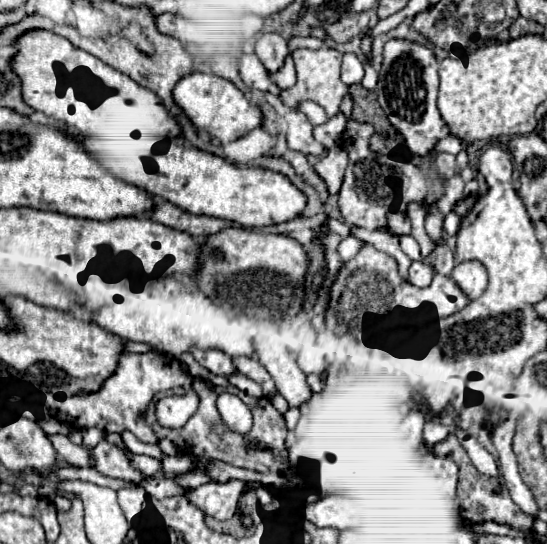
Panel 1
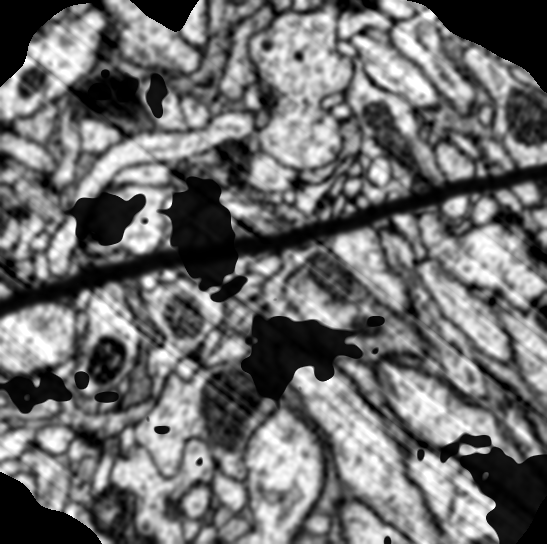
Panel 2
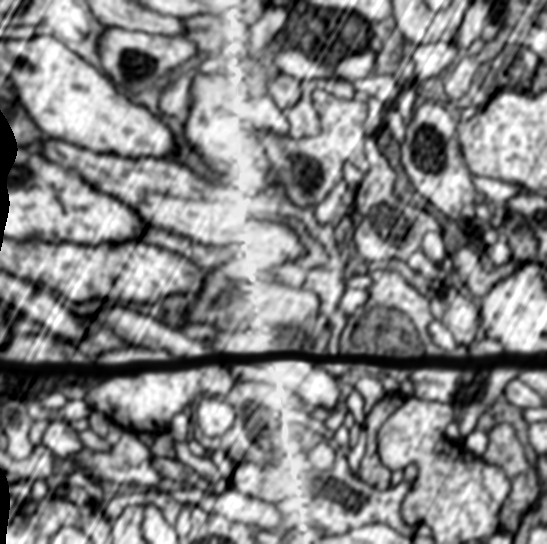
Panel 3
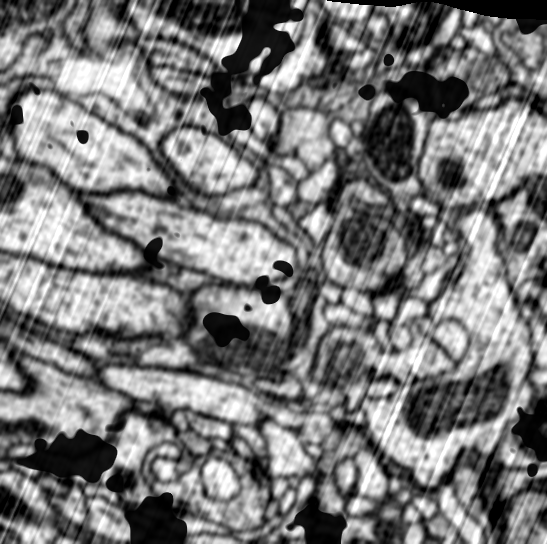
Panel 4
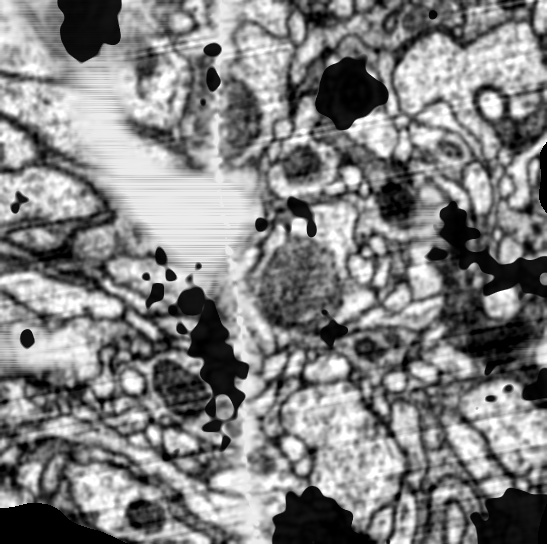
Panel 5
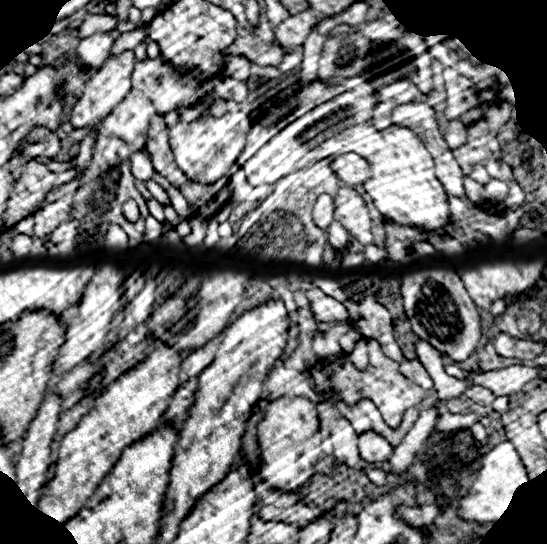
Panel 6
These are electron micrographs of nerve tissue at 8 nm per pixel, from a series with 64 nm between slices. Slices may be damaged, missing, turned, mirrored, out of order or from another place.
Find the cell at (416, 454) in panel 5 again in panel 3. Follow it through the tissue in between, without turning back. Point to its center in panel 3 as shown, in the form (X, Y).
(502, 450)

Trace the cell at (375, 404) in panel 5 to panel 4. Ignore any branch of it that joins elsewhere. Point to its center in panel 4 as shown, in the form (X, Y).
(426, 507)

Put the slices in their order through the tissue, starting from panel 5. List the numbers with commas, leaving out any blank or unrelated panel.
5, 2, 3, 6, 1, 4

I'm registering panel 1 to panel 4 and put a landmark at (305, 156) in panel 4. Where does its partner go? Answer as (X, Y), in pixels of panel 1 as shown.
(320, 98)

